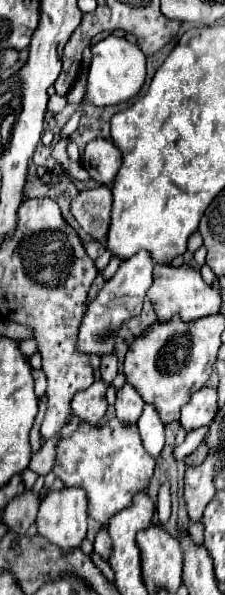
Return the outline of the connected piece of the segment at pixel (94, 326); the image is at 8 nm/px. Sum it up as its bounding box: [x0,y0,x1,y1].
[78,251,154,355]

